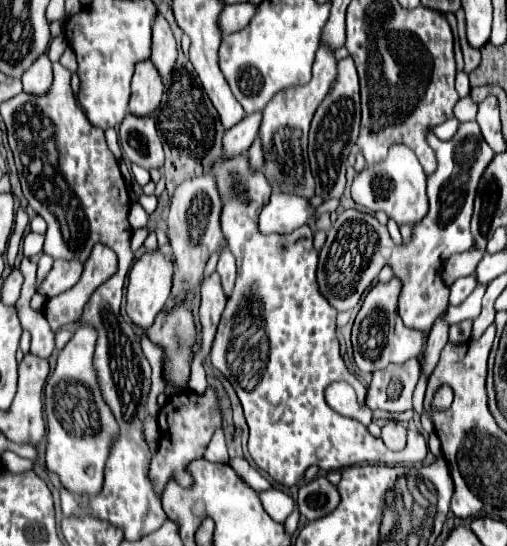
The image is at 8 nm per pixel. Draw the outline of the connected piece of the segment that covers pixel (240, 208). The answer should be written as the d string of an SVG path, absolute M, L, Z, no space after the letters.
M245 154L237 156L235 160L221 160L215 170L215 178L219 180L219 192L223 192L223 234L237 260L239 272L231 300L227 300L223 320L215 336L211 362L231 382L241 400L249 426L249 454L257 468L265 470L275 482L283 486L295 486L303 480L303 474L309 466L319 466L321 470L329 472L361 462L387 466L413 466L421 462L427 454L427 441L419 432L408 430L405 450L393 452L383 444L381 438L369 434L367 426L337 414L325 402L325 388L333 382L351 384L359 400L365 400L367 388L347 370L339 354L339 340L335 336L337 312L331 308L331 304L327 304L327 300L323 300L323 296L319 296L315 280L317 250L313 248L313 230L303 226L291 234L263 236L255 228L259 208L263 208L271 196L271 186L261 172L249 172Z

